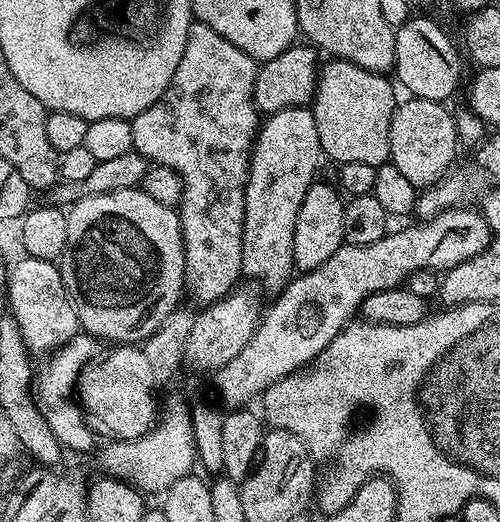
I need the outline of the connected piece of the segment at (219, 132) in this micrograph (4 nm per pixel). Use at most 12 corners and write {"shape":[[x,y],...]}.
{"shape":[[202,21],[133,152],[182,181],[188,293],[242,277],[256,62]]}

